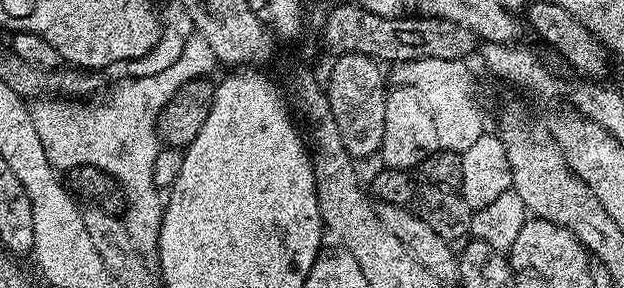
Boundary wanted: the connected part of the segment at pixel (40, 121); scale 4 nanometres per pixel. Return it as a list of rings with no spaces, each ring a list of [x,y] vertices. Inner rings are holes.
[[[193,31],[186,36],[179,59],[168,65],[168,68],[140,77],[122,76],[122,81],[115,82],[109,97],[102,101],[86,103],[81,99],[45,95],[29,105],[33,126],[35,131],[39,131],[39,143],[43,143],[43,151],[54,167],[94,165],[121,185],[125,196],[123,220],[127,236],[131,243],[135,243],[135,251],[143,255],[151,270],[159,266],[157,244],[165,214],[165,201],[157,184],[153,182],[155,155],[159,155],[163,148],[163,142],[157,135],[157,121],[163,107],[167,107],[167,103],[188,81],[208,78],[208,73],[218,68],[218,65],[211,43],[207,43],[201,33]]]

